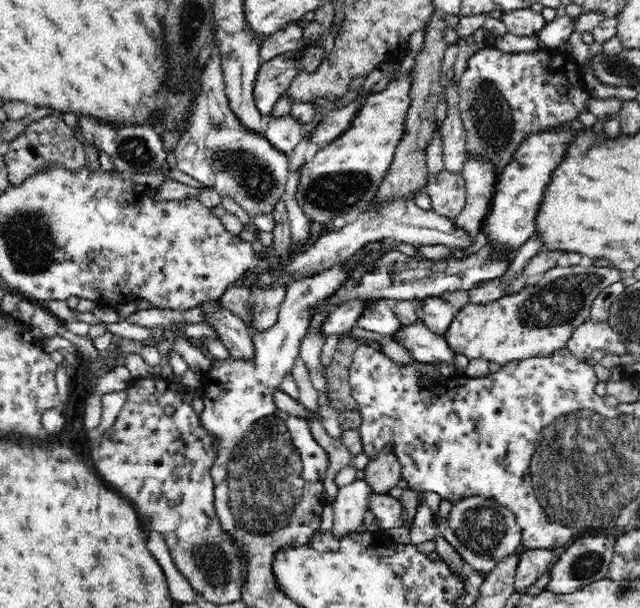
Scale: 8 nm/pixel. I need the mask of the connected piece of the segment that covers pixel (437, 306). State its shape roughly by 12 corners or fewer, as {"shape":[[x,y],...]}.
{"shape":[[443,295],[422,300],[423,321],[443,337],[456,310]]}

